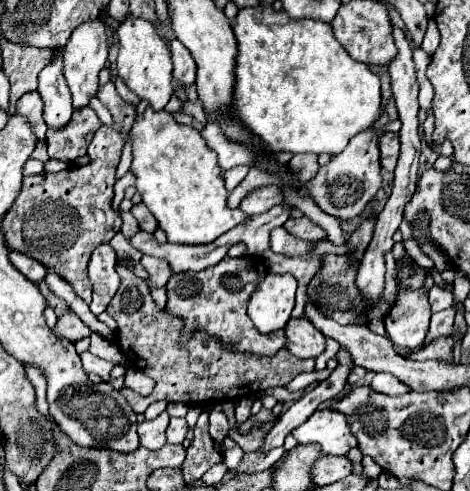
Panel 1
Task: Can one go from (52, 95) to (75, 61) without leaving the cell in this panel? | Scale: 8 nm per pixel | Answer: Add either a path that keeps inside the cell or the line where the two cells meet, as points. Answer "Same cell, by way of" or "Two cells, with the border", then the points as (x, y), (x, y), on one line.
Two cells, with the border (62, 48), (65, 64), (65, 67), (63, 67), (65, 70), (64, 76), (71, 92), (73, 108)

